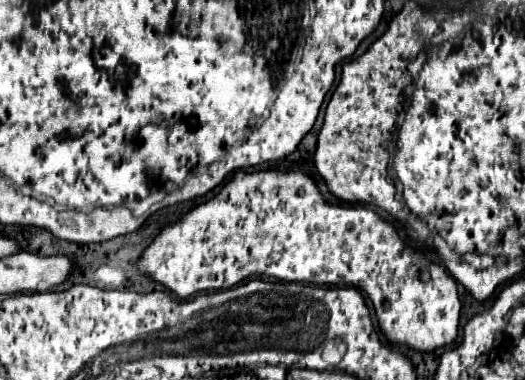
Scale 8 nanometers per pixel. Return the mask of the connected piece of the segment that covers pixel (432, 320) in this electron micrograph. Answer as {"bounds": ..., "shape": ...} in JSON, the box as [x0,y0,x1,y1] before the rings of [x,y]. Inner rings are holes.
{"bounds":[136,168,460,350],"shape":[[[270,168],[266,172],[243,172],[239,170],[232,176],[232,180],[214,196],[210,198],[208,202],[196,206],[194,210],[190,210],[186,216],[182,216],[176,224],[172,226],[166,226],[158,236],[156,240],[152,242],[152,246],[148,246],[140,260],[136,262],[138,270],[146,276],[150,276],[152,280],[164,284],[170,292],[174,292],[176,296],[180,298],[188,298],[196,292],[204,292],[204,290],[222,290],[222,288],[232,288],[236,286],[238,282],[246,280],[246,278],[252,278],[252,276],[268,276],[268,278],[276,278],[276,280],[284,280],[284,282],[310,282],[310,284],[336,284],[336,286],[356,286],[360,290],[364,290],[372,304],[374,304],[374,310],[378,312],[378,322],[380,322],[380,328],[382,332],[386,334],[386,338],[392,342],[392,344],[406,344],[410,348],[418,348],[418,350],[436,350],[440,346],[446,346],[446,344],[452,344],[458,336],[458,318],[460,318],[460,300],[458,300],[458,290],[456,290],[456,280],[452,276],[448,276],[448,272],[434,264],[434,262],[428,262],[426,264],[426,258],[420,258],[416,256],[416,252],[406,246],[402,242],[402,238],[398,236],[396,228],[386,222],[378,212],[374,212],[372,208],[366,208],[366,206],[340,206],[340,204],[332,204],[328,202],[316,182],[302,174],[299,170],[278,170]]]}

